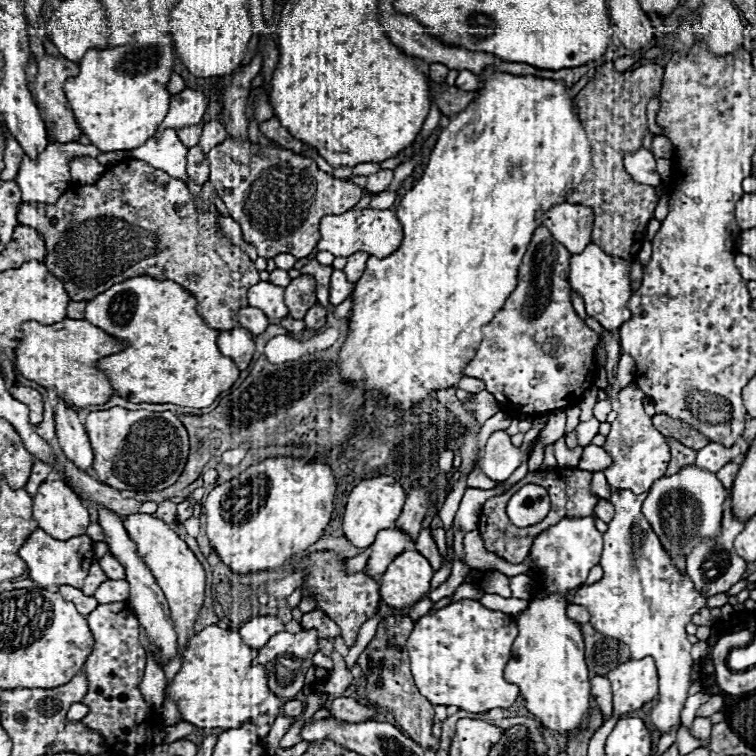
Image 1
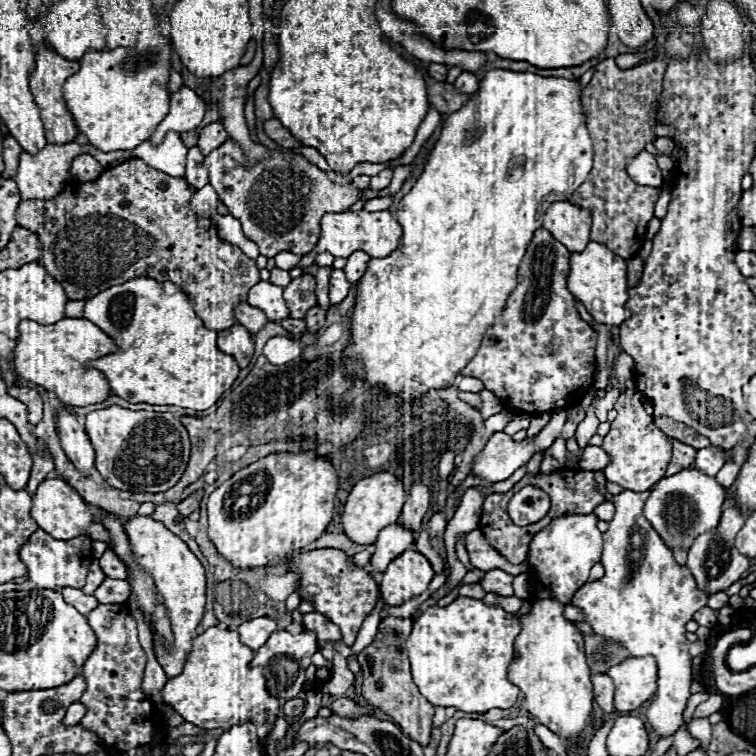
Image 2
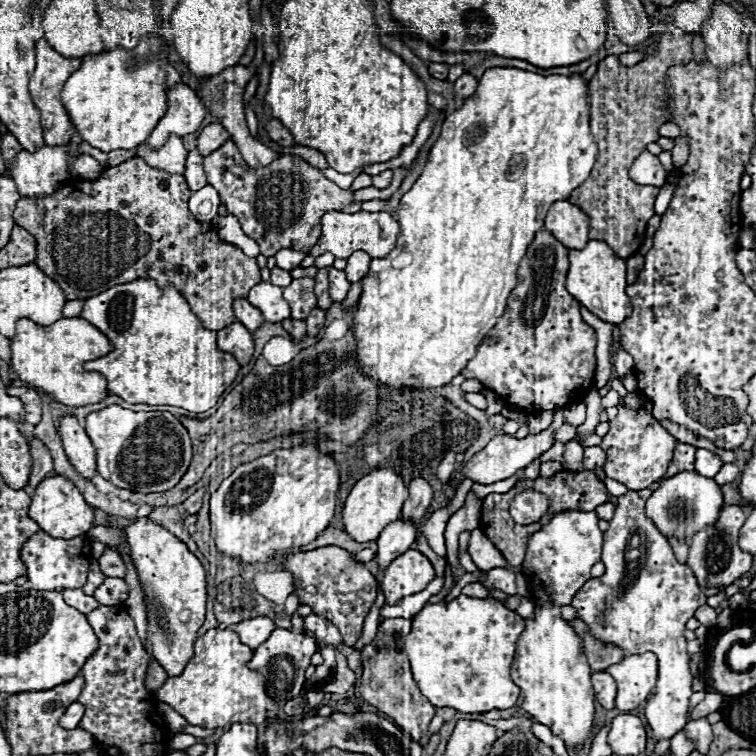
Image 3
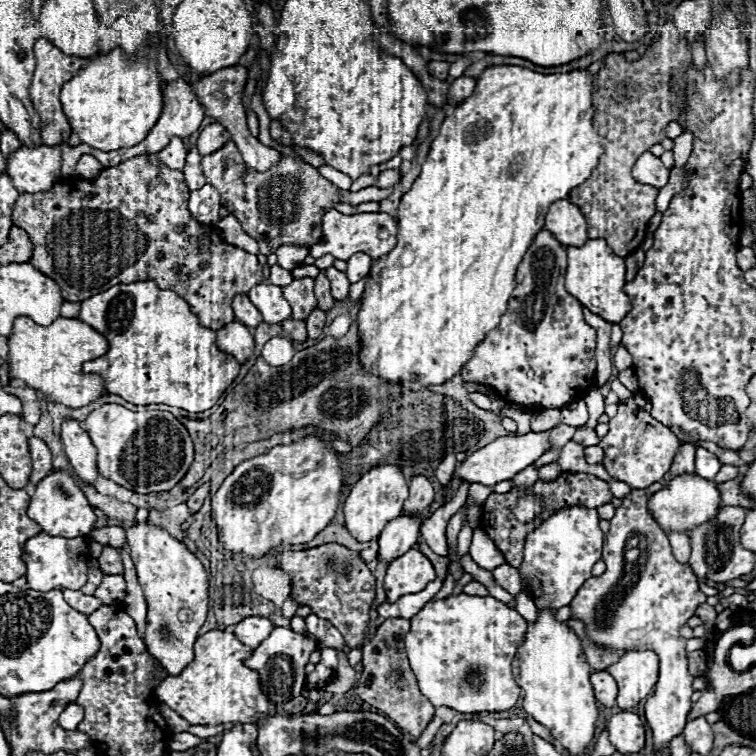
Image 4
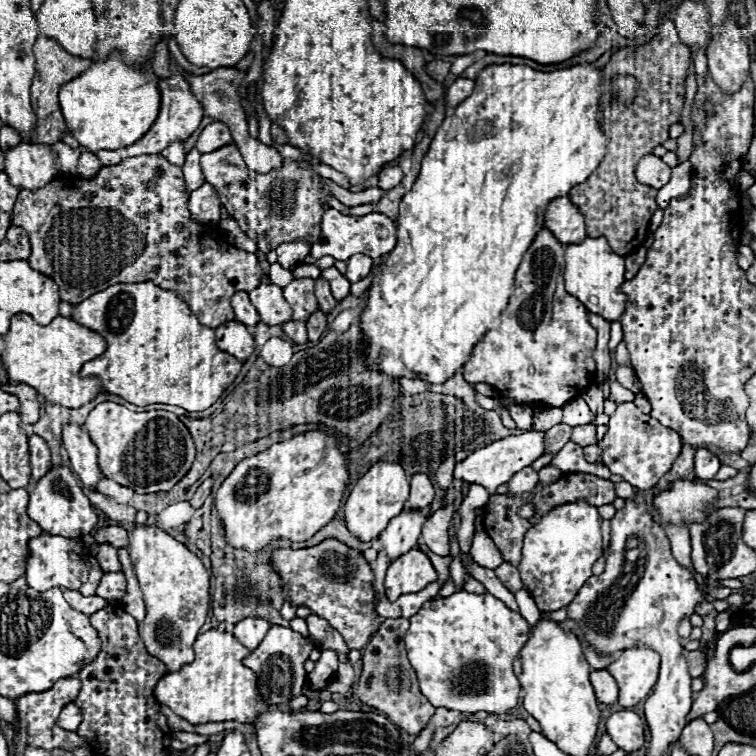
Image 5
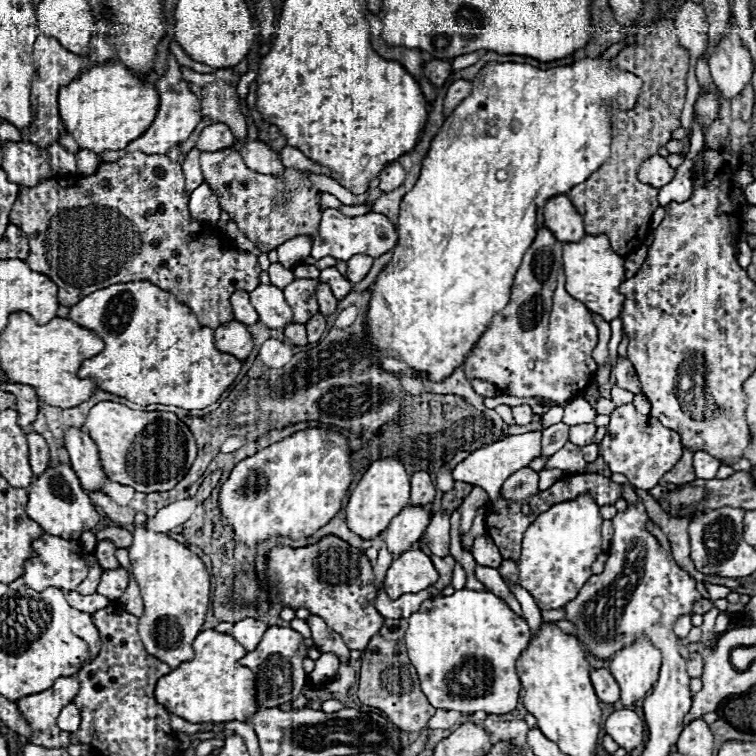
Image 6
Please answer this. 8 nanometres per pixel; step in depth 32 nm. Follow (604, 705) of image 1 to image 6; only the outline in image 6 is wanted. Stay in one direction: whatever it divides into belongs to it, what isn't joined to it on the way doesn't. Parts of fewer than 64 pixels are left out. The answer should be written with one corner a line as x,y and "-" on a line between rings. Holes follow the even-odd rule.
608,668
592,670
590,678
592,678
592,686
594,686
600,702
614,704
614,702
620,700
620,688
618,688
614,676
608,672

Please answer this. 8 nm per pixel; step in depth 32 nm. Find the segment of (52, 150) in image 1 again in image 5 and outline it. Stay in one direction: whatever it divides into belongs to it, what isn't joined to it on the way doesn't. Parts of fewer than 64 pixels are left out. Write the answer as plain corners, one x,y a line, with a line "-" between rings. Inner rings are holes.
22,142
16,148
10,148
4,158
4,172
10,176
10,182
20,190
38,190
60,176
56,164
58,154
54,154
48,146

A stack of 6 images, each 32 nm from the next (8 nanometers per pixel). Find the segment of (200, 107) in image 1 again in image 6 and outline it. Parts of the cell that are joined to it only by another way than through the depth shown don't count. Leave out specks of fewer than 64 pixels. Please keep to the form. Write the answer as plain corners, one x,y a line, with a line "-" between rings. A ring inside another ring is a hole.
168,54
168,74
166,74
166,76
160,76
160,78
156,80
156,90
158,90
158,94
160,94
160,106
158,106
158,114
156,114
156,120
152,122
152,126
150,126
140,138
136,138
134,142
130,142
124,150
118,150
118,152
108,152
108,150
104,150
104,152
100,154
102,162
116,162
118,158
126,156
128,152
164,154
170,146
184,142
184,140
194,132
194,128
196,128
198,122
202,120
200,106
198,106
198,98
190,92
188,84
182,80
180,66
178,66
178,62
174,60
172,54

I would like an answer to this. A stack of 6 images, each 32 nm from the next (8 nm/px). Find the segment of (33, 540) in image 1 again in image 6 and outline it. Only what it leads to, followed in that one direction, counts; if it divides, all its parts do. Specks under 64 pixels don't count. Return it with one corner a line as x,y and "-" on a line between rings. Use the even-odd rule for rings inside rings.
42,534
32,542
34,556
26,560
26,572
24,572
24,582
28,588
42,592
46,588
66,588
66,590
76,590
88,574
88,566
84,562
82,546
78,540
64,540
58,536

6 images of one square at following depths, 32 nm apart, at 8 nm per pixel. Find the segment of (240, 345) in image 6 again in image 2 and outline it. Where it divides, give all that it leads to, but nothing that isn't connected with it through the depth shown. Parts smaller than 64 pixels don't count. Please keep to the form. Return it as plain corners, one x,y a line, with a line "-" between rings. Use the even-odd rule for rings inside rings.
240,324
218,332
218,348
232,356
240,368
246,368
254,354
254,336

